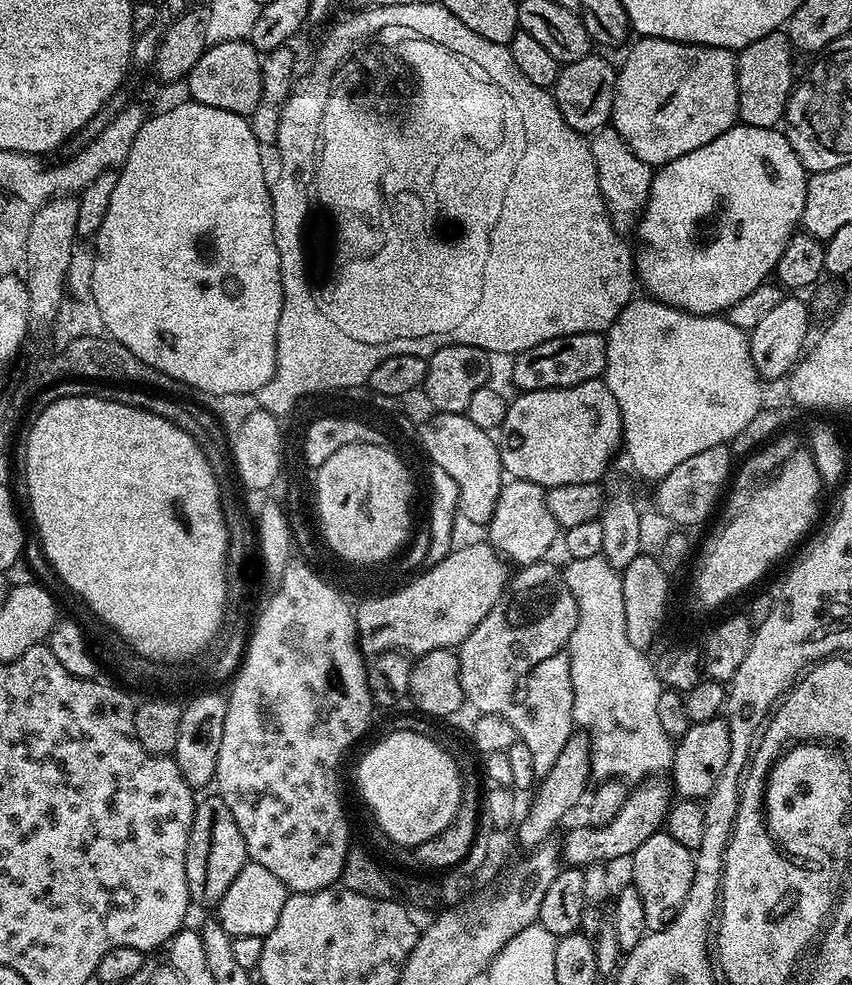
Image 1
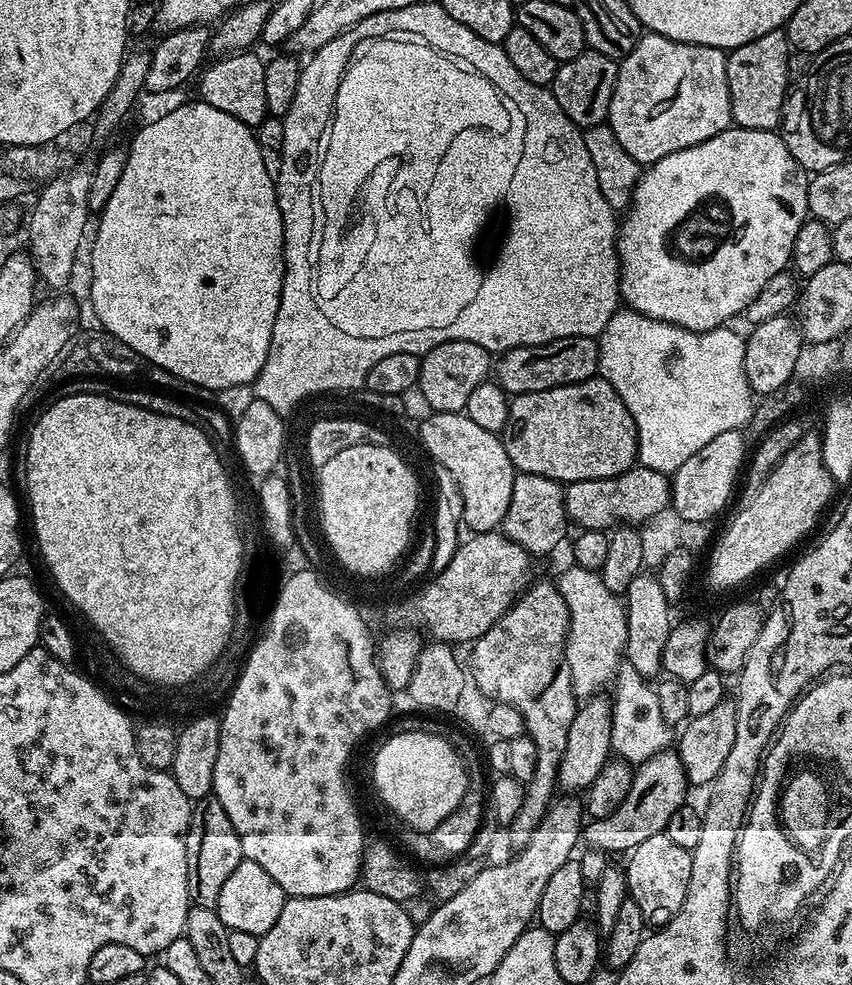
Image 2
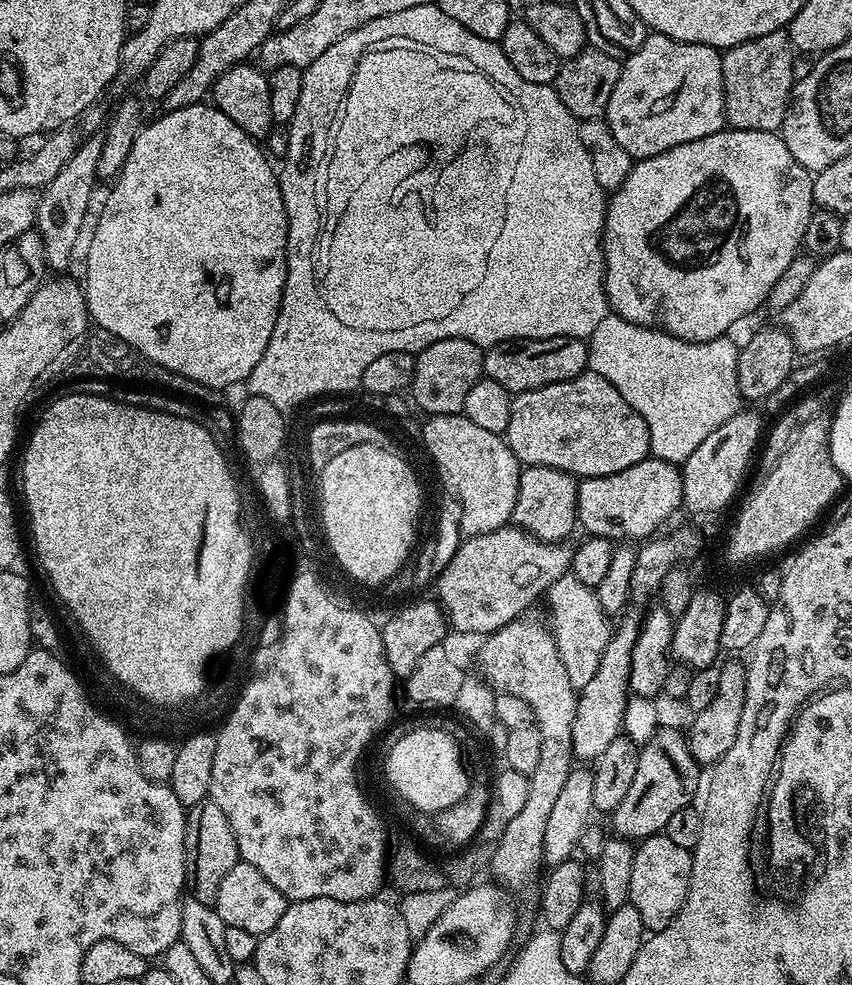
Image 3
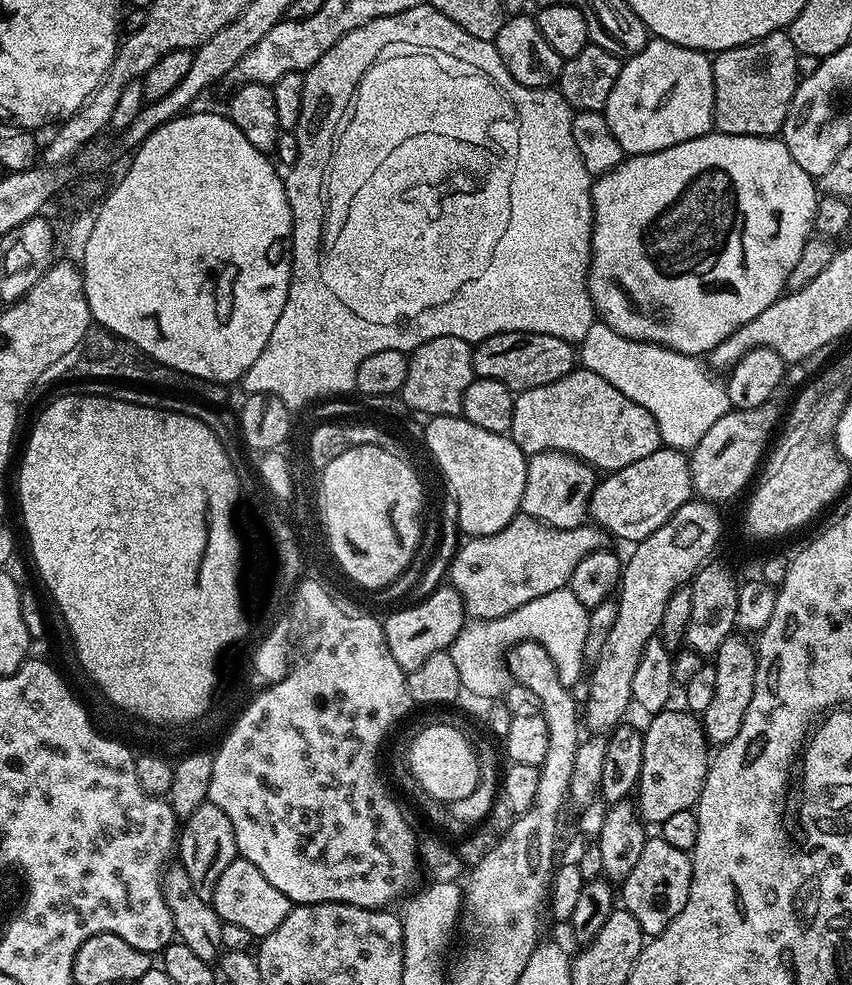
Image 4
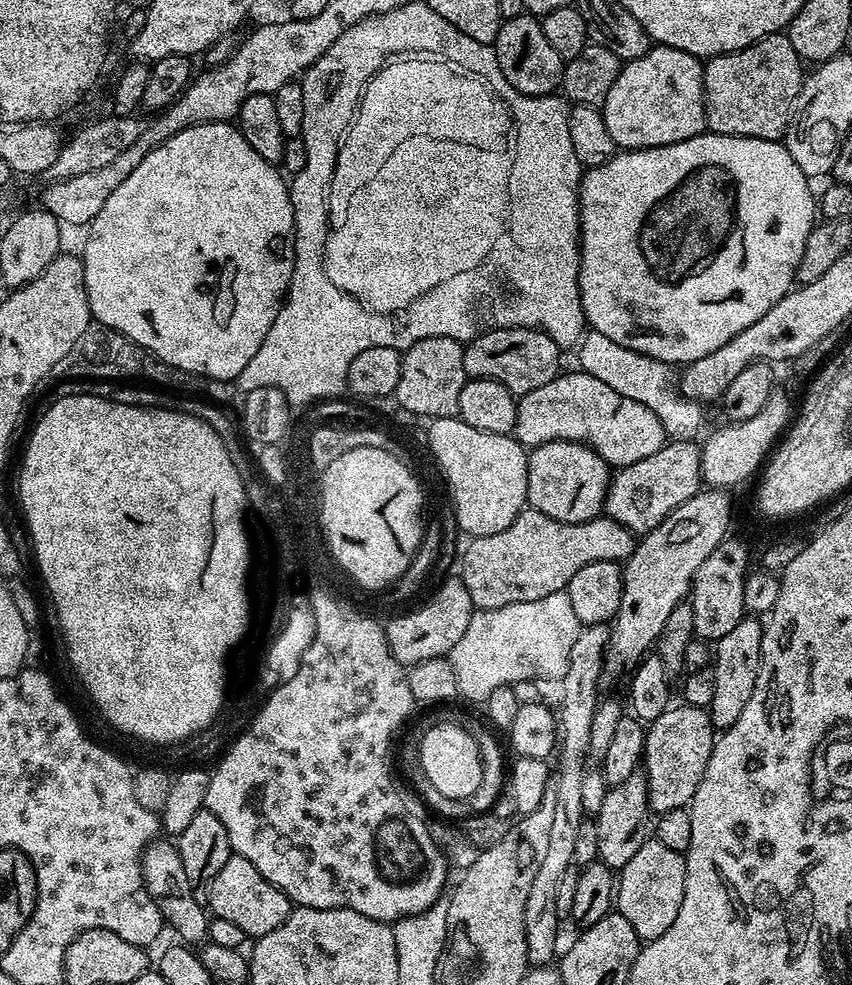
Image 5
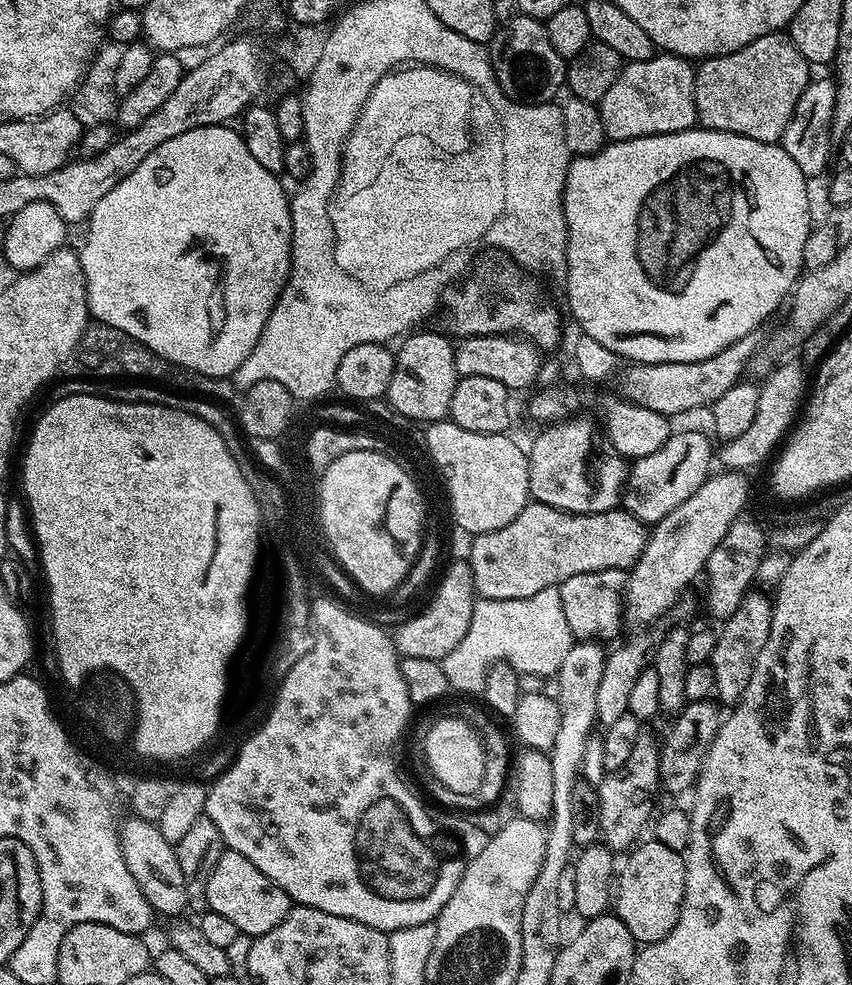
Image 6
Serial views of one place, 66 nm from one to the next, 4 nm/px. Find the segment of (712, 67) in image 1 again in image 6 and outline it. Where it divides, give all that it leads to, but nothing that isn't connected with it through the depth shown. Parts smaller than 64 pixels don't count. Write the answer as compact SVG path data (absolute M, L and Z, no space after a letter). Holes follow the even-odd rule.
M657 54L648 60L633 60L625 63L614 86L610 86L610 90L606 90L606 94L600 99L598 105L602 114L602 126L606 130L608 140L629 140L654 134L685 132L687 128L697 127L696 103L694 102L695 81L696 68L682 56Z

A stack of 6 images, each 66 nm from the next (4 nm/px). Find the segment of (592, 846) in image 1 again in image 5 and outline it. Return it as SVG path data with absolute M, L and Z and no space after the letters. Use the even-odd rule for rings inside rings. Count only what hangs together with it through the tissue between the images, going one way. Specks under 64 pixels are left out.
M678 704L669 707L645 731L642 766L648 777L649 809L656 814L687 807L705 776L712 757L716 729L705 708Z

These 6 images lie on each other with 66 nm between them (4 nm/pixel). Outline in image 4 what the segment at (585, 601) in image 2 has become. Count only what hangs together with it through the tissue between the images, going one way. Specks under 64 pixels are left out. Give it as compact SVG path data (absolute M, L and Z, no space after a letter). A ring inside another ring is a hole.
M571 587L542 594L542 598L534 598L534 602L526 602L526 606L518 606L518 610L497 620L473 619L460 631L450 647L454 666L458 666L460 687L482 694L492 701L503 697L510 684L508 669L505 667L506 650L523 640L533 640L535 644L541 644L546 654L550 654L560 681L575 686L580 675L583 672L585 675L586 672L584 660L586 661L588 650L589 630L589 609L573 594Z

